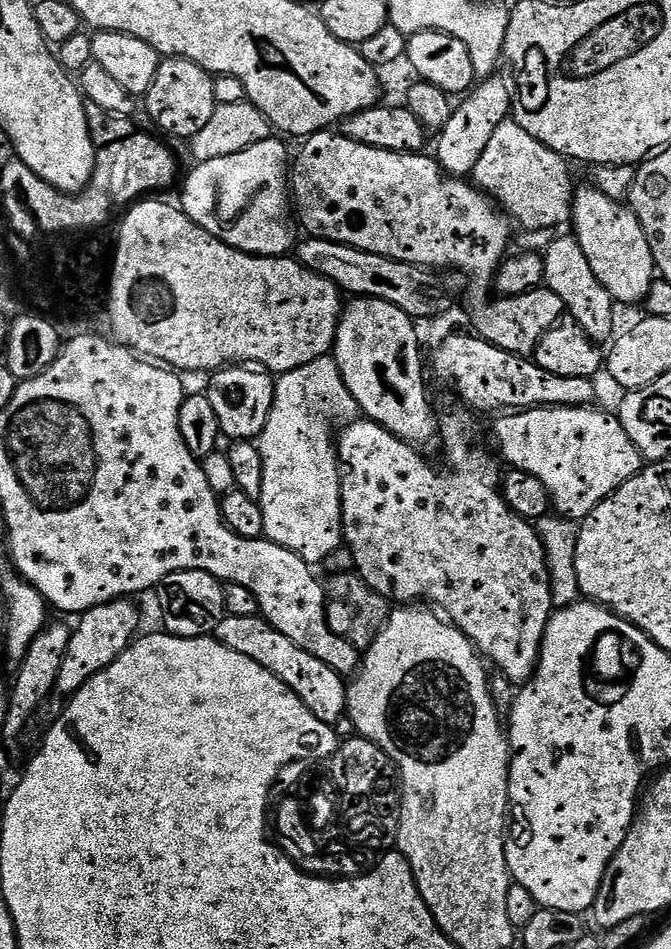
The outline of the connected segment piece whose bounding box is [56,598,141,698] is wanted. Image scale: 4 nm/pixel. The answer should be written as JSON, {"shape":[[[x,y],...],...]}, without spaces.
{"shape":[[[128,598],[111,600],[102,606],[94,606],[79,617],[80,625],[75,625],[70,638],[70,650],[66,650],[66,662],[62,662],[62,670],[58,674],[56,692],[71,698],[94,674],[106,670],[110,662],[114,662],[137,639],[140,628],[140,612],[133,601]]]}

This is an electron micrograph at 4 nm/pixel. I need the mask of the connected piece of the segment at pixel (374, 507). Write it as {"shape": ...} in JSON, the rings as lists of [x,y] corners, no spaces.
{"shape":[[[448,416],[439,421],[438,436],[444,439],[444,452],[448,455],[449,472],[435,472],[432,464],[423,456],[419,447],[399,440],[390,430],[381,424],[375,424],[367,418],[357,418],[347,425],[344,433],[338,436],[338,451],[340,453],[340,481],[342,482],[342,522],[344,523],[344,544],[352,551],[355,571],[360,573],[363,580],[378,594],[382,594],[390,602],[427,602],[435,606],[451,623],[459,628],[466,638],[476,645],[476,651],[493,669],[503,672],[513,682],[531,680],[540,660],[542,638],[546,634],[548,620],[552,617],[554,605],[550,590],[550,574],[542,542],[538,538],[535,527],[529,521],[520,517],[507,502],[500,490],[502,468],[497,457],[487,452],[482,445],[476,444],[472,437],[472,424],[464,416]]]}

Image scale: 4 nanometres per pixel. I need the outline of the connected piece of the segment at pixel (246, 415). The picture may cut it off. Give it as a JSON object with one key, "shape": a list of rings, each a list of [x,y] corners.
{"shape":[[[225,366],[211,373],[206,394],[214,414],[218,414],[218,426],[229,441],[255,441],[270,418],[270,406],[274,402],[276,380],[267,371],[252,366]]]}

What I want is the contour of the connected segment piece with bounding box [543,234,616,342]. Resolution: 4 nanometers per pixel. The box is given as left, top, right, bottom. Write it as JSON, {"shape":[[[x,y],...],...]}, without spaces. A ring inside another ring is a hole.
{"shape":[[[567,235],[558,237],[549,246],[548,252],[543,253],[544,284],[551,292],[558,294],[558,298],[562,298],[567,315],[574,317],[590,339],[597,342],[611,341],[614,336],[612,327],[616,324],[613,298],[602,282],[594,278],[594,270],[590,270],[590,262],[586,262],[586,254],[582,254],[582,246],[578,246],[575,235]]]}

